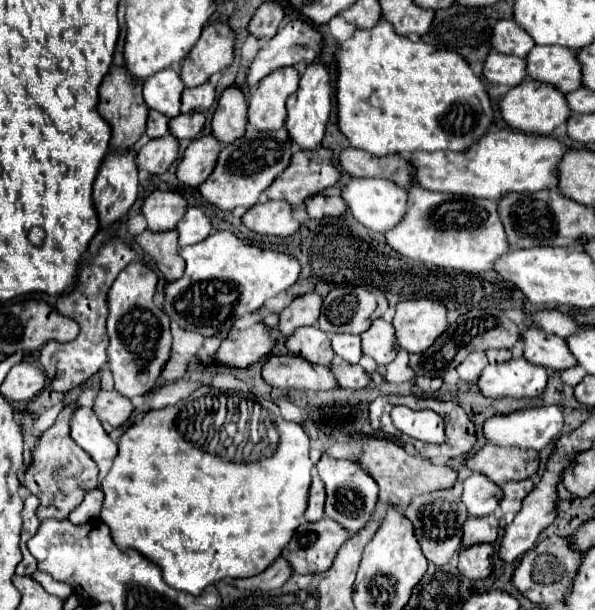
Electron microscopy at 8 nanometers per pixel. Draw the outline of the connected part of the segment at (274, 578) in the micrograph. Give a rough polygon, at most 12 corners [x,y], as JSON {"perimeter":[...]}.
{"perimeter":[[278,558],[252,578],[232,580],[240,590],[280,588],[292,570]]}

